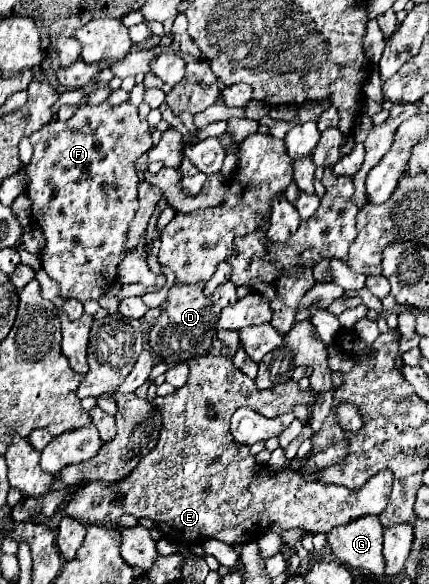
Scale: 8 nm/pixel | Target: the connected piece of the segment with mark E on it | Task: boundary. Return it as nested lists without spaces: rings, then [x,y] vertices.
[[[222,354],[200,356],[196,360],[190,360],[188,367],[188,382],[182,388],[178,388],[172,396],[156,398],[156,408],[164,416],[156,448],[142,456],[138,466],[124,480],[118,480],[116,484],[88,482],[80,490],[76,490],[64,508],[66,516],[72,516],[86,526],[118,522],[120,516],[132,514],[136,518],[152,520],[166,540],[172,540],[178,546],[196,546],[208,538],[218,538],[226,544],[244,544],[260,538],[272,522],[278,522],[284,530],[300,526],[302,530],[312,534],[328,534],[334,526],[348,524],[360,516],[382,514],[392,490],[392,472],[388,470],[372,476],[372,480],[368,480],[362,488],[348,490],[344,486],[308,482],[298,472],[272,472],[262,464],[258,466],[254,456],[248,452],[248,446],[240,446],[232,440],[228,420],[240,406],[248,406],[266,418],[274,418],[292,412],[300,404],[312,406],[316,402],[316,394],[312,394],[310,390],[300,390],[296,380],[288,380],[284,384],[276,384],[274,388],[258,392],[256,382],[242,374],[232,364],[232,360]]]

